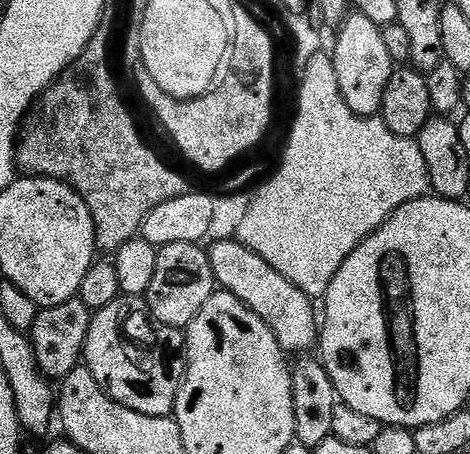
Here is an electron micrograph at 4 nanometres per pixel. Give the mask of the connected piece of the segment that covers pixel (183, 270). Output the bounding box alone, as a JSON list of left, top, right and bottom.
[146,243,218,332]

